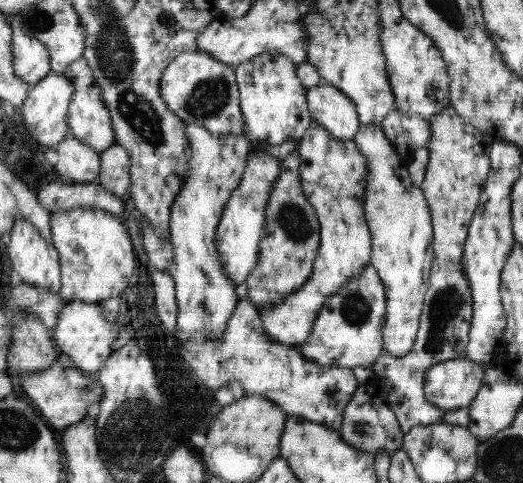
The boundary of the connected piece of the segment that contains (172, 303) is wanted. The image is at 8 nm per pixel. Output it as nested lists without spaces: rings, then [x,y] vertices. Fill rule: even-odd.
[[[152,270],[150,275],[153,281],[154,305],[157,316],[165,330],[173,331],[176,328],[178,306],[172,274]]]

